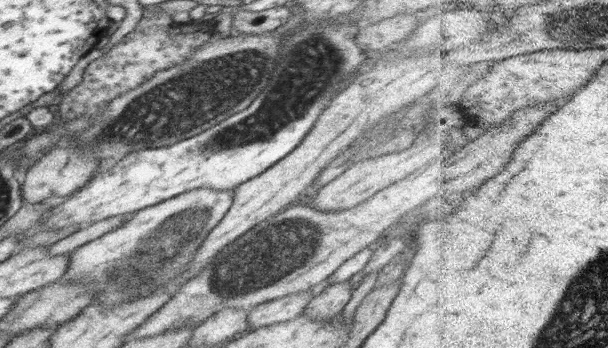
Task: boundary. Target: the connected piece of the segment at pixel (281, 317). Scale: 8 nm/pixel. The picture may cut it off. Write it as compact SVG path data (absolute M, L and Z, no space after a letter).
M311 289L256 305L246 315L248 330L275 325L281 321L289 321L307 310L308 301L311 301Z

